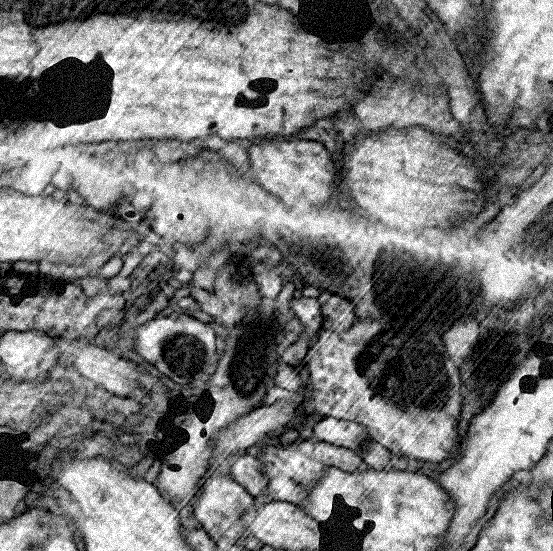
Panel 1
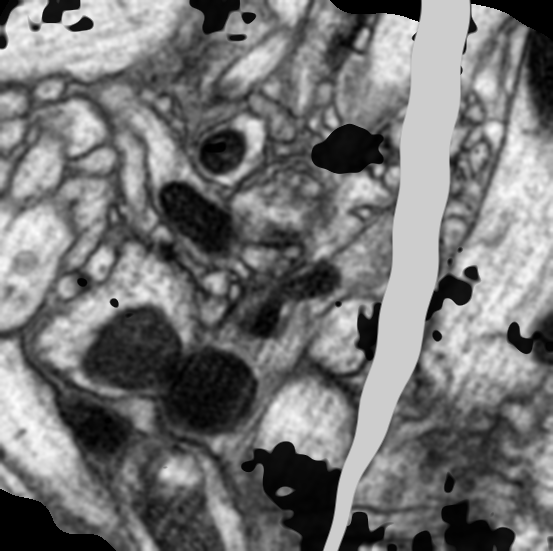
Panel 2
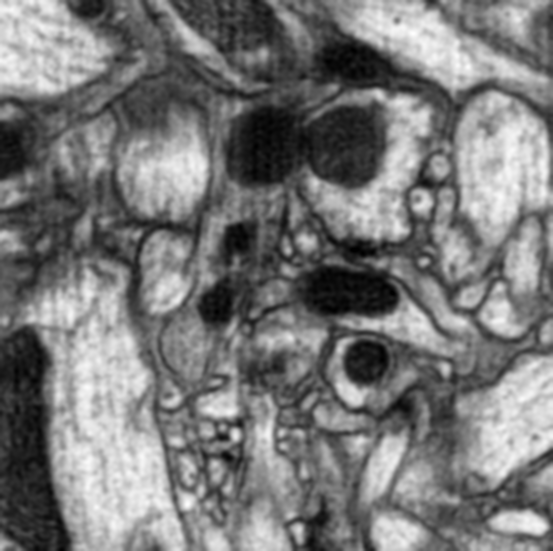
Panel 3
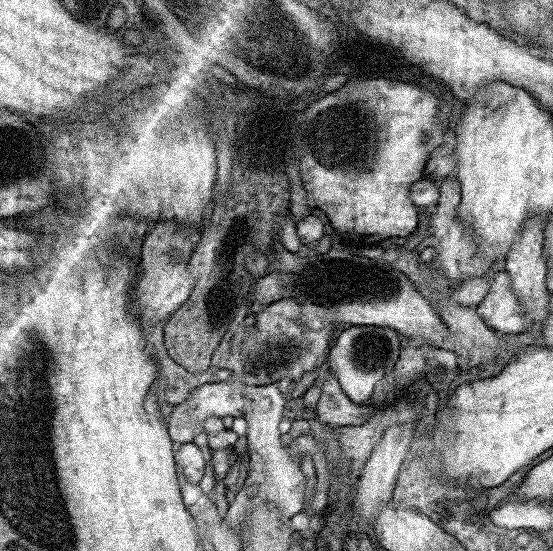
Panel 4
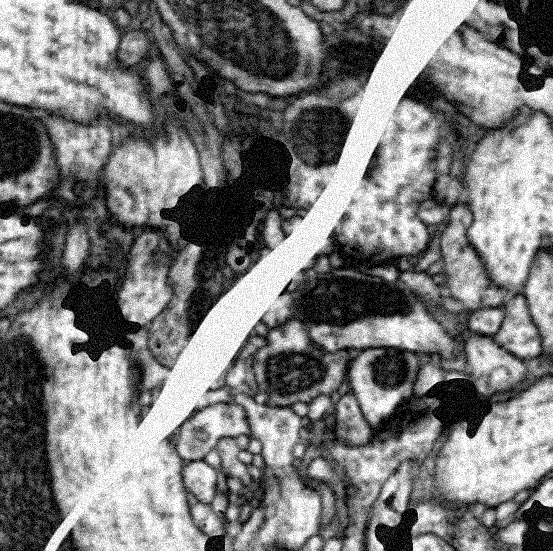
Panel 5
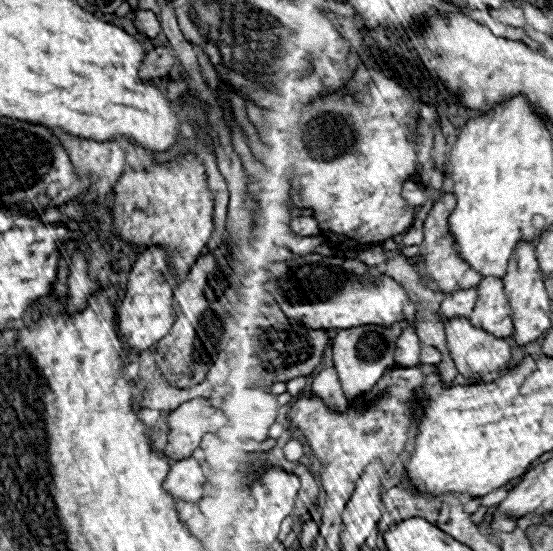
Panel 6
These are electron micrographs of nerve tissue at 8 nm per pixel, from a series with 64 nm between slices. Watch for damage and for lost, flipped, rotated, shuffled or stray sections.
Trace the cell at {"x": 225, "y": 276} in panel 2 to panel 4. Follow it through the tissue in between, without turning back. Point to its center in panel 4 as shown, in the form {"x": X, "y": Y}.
{"x": 311, "y": 230}

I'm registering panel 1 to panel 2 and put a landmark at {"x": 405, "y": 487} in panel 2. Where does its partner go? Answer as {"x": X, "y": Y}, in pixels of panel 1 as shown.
{"x": 416, "y": 85}

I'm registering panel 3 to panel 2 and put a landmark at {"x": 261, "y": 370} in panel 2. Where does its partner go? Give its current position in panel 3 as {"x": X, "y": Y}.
{"x": 231, "y": 191}

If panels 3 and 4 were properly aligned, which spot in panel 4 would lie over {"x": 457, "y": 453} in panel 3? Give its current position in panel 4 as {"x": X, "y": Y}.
{"x": 462, "y": 446}

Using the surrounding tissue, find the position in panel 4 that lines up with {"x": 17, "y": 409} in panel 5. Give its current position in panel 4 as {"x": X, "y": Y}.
{"x": 24, "y": 403}

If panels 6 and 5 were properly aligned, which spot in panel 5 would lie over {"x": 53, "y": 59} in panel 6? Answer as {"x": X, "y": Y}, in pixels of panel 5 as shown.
{"x": 41, "y": 43}

